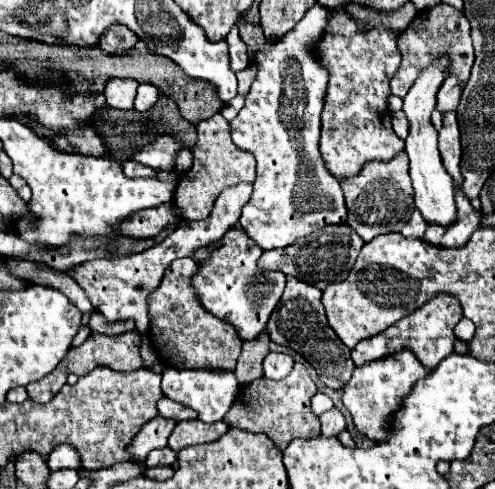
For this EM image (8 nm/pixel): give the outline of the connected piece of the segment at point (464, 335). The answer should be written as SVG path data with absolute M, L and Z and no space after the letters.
M462 318L456 326L456 338L464 340L464 342L470 342L474 338L474 332L476 332L476 328L468 318Z

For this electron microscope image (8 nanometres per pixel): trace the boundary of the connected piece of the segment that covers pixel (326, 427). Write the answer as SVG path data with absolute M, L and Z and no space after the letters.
M336 408L328 410L326 418L320 416L320 422L322 422L322 436L338 436L346 428L346 422Z

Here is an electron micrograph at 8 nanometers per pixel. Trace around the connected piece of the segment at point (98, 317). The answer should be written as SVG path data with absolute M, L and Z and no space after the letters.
M92 312L88 324L90 324L92 332L100 332L100 334L122 334L122 332L134 330L134 322L132 320L126 320L126 322L106 322L106 318L100 312Z

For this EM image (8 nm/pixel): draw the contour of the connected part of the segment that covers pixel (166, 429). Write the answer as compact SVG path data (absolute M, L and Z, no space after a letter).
M156 416L154 420L146 422L142 430L136 434L134 442L130 444L130 454L142 462L150 450L154 448L164 448L168 442L170 432L174 430L174 420L166 420L164 416Z

